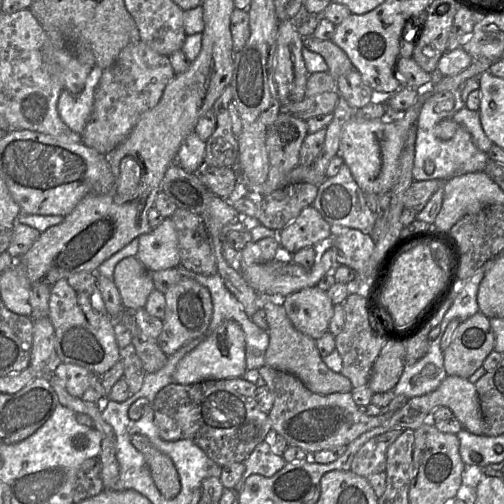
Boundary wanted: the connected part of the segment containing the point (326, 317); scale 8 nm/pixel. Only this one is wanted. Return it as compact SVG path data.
M316 286L294 292L282 299L292 325L314 340L328 331L334 305L325 291Z

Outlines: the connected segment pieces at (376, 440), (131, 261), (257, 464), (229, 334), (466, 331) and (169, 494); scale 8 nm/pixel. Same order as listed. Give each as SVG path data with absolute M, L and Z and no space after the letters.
M394 429L368 440L355 454L350 471L365 478L379 499L386 487L386 453L404 429Z
M136 256L126 257L116 264L112 279L119 290L124 309L136 311L145 308L154 289L151 273Z
M266 441L258 444L243 463L245 465L245 472L234 488L237 496L238 493L242 491L245 480L248 476L257 474L264 477L271 477L286 464L282 456L276 455L272 452L270 445Z
M229 320L221 324L178 362L173 373L173 383L187 385L205 380L238 378L246 371L244 332L237 322Z
M479 311L459 324L452 336L451 343L443 351L446 374L468 379L482 366L486 357L494 350L494 344L495 335L490 319Z
M142 434L131 435L131 443L143 454L155 486L166 499L175 498L181 491L176 467L169 456L159 451Z

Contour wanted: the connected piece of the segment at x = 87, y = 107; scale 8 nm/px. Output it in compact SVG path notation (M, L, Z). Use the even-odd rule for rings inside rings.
M94 66L89 73L84 89L77 95L74 95L66 90L62 90L58 103L57 110L61 120L73 132L81 134L90 118L95 89L102 76L103 69Z

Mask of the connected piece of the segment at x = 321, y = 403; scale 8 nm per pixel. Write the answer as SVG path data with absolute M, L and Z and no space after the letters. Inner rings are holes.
M266 364L260 367L258 372L273 394L273 406L268 413L272 429L281 435L288 445L296 446L308 455L336 446L348 446L362 434L381 426L395 413L384 410L377 416L369 416L356 405L350 392L316 394L294 375Z

